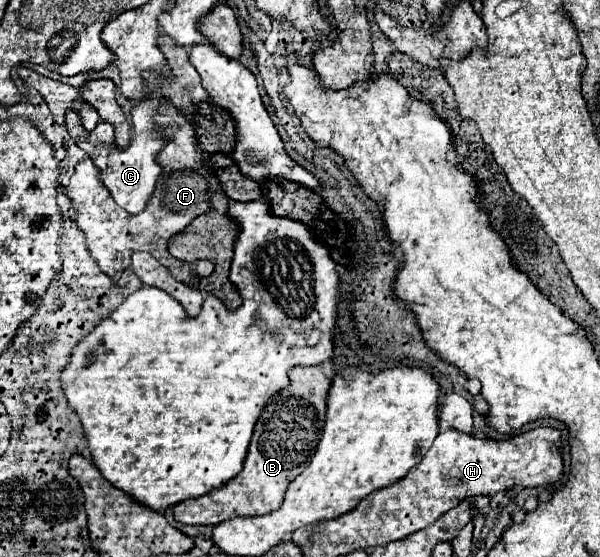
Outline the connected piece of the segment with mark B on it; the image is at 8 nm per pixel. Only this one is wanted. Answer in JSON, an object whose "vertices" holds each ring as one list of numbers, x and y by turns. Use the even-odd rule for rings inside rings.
{"vertices":[[295,367,289,379,291,385,269,401,263,417,255,425,243,471,203,497,193,497,175,505,173,513,177,521,187,525,217,525,239,515,265,515,281,507,287,485,309,465,315,445,321,439,325,395,331,385,321,367]]}

